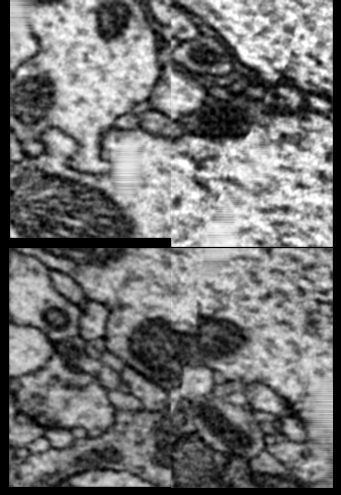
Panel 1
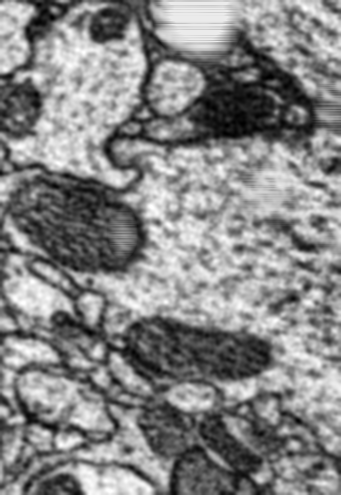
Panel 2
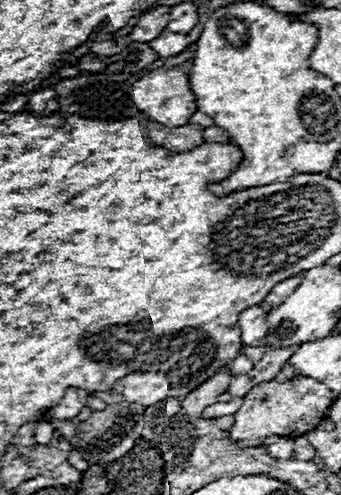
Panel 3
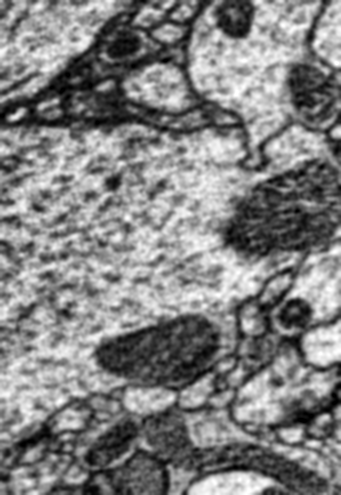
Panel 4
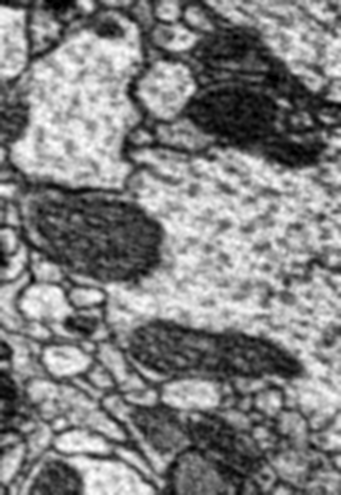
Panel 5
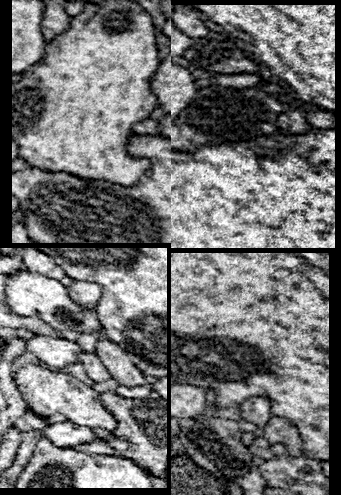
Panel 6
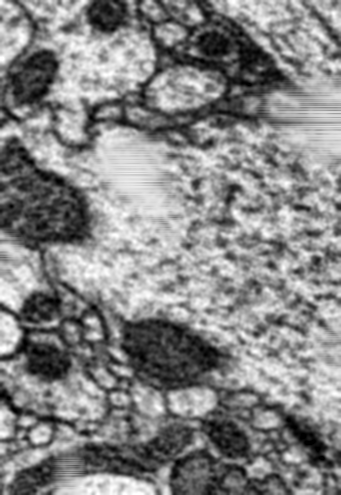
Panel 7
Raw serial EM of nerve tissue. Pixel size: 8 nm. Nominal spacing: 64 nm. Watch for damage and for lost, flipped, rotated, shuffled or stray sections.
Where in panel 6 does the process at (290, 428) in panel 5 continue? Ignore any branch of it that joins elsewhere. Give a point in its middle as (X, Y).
(278, 431)

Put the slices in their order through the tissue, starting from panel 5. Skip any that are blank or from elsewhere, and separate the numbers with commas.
5, 6, 2, 3, 1, 4, 7

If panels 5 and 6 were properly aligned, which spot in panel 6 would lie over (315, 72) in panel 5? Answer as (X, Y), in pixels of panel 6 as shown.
(308, 76)

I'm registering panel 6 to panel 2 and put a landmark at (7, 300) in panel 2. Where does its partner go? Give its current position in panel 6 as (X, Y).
(3, 293)

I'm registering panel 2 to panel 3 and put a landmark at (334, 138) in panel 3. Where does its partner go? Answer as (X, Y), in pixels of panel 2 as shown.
(7, 127)

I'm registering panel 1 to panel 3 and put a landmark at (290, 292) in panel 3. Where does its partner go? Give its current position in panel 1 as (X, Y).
(56, 284)

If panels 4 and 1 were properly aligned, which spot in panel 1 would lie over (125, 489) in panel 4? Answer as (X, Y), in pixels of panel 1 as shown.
(210, 471)

